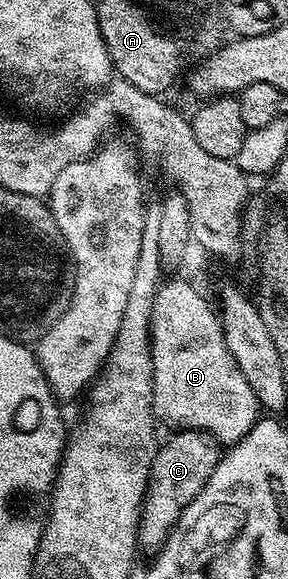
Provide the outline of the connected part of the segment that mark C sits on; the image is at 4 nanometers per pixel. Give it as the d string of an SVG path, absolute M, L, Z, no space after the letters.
M180 429L161 442L150 468L150 481L142 499L142 516L138 519L138 543L143 550L157 551L166 544L166 536L180 519L184 507L200 495L212 471L218 465L220 446L210 433L199 429Z

